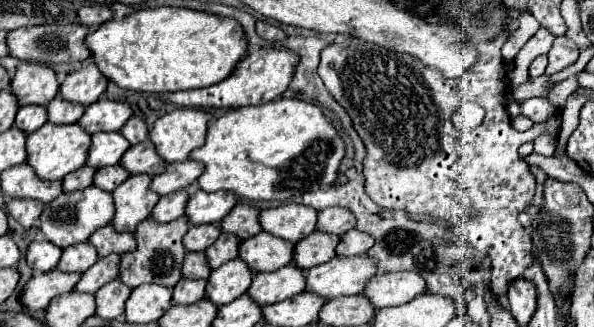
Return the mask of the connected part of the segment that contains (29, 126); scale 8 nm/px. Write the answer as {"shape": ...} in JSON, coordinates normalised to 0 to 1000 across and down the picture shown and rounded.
{"shape":[[[37,324],[27,349],[27,385],[40,410],[54,410],[74,379],[77,379],[77,330],[74,324]]]}

